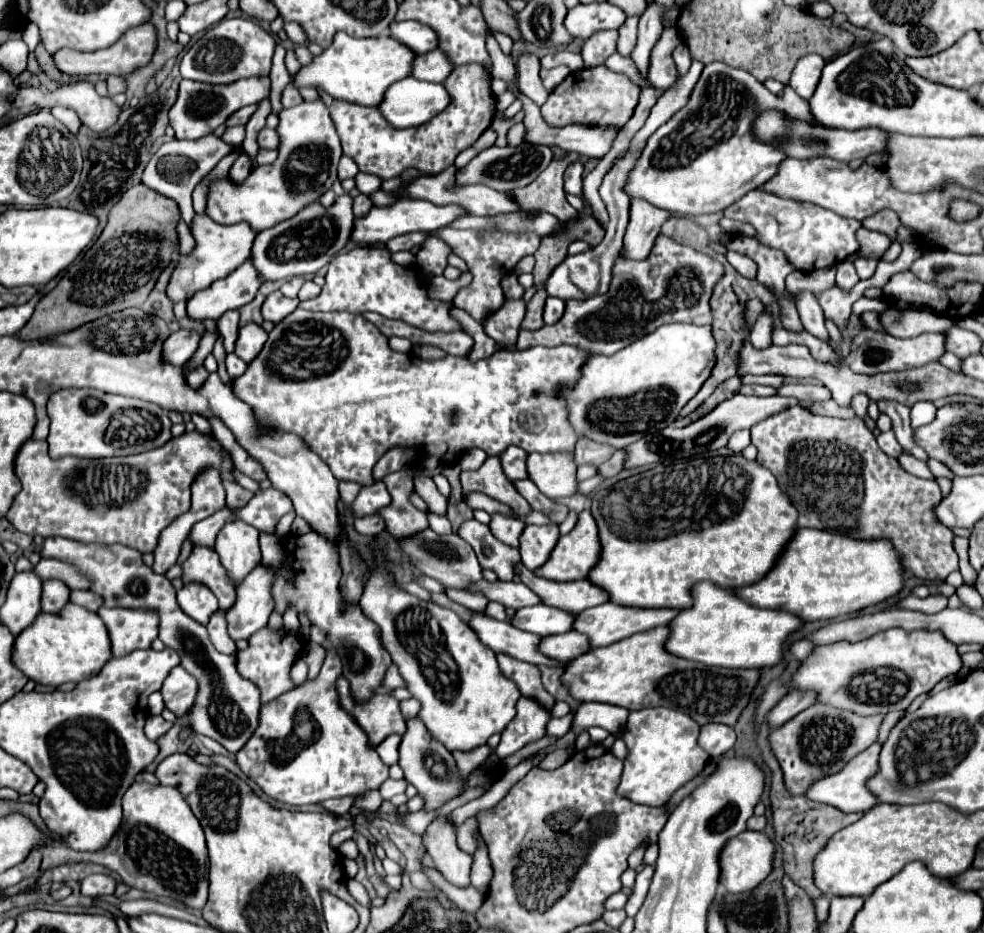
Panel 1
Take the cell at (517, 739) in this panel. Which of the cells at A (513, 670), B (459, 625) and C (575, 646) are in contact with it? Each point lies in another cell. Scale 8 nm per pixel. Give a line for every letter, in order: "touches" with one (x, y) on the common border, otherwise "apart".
A: touches (536, 702)
B: touches (514, 715)
C: apart

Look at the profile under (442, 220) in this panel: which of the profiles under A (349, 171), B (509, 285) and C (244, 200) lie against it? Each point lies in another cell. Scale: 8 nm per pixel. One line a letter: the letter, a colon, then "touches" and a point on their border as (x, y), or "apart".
A: apart
B: apart
C: apart

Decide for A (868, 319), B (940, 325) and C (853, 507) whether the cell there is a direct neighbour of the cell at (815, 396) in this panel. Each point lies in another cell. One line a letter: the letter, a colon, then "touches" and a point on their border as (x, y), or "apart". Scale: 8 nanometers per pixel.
A: apart
B: apart
C: touches (801, 406)

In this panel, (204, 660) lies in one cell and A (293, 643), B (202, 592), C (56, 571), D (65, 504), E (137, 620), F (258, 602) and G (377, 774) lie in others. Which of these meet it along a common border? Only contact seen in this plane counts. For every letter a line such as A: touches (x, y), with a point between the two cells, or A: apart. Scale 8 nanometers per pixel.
A: touches (248, 679)
B: touches (185, 612)
C: touches (71, 565)
D: touches (95, 542)
E: touches (138, 608)
F: apart
G: touches (253, 732)

